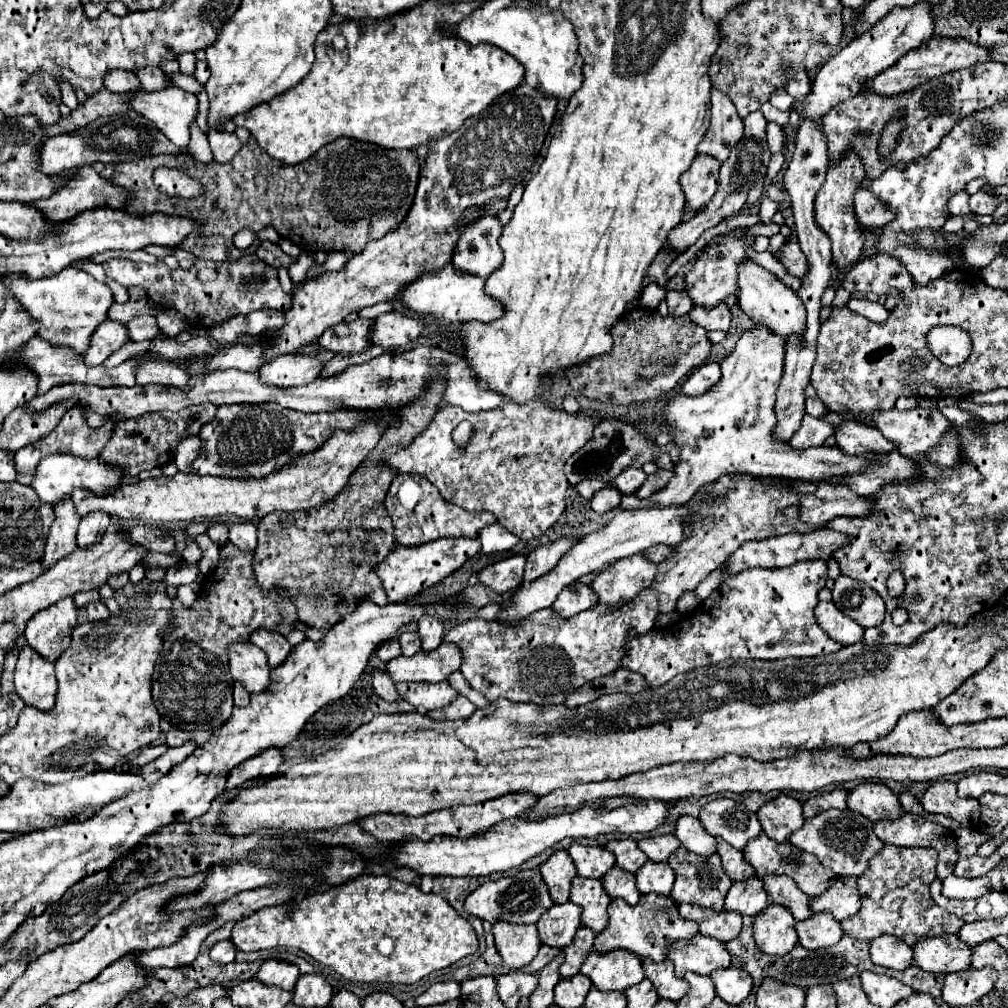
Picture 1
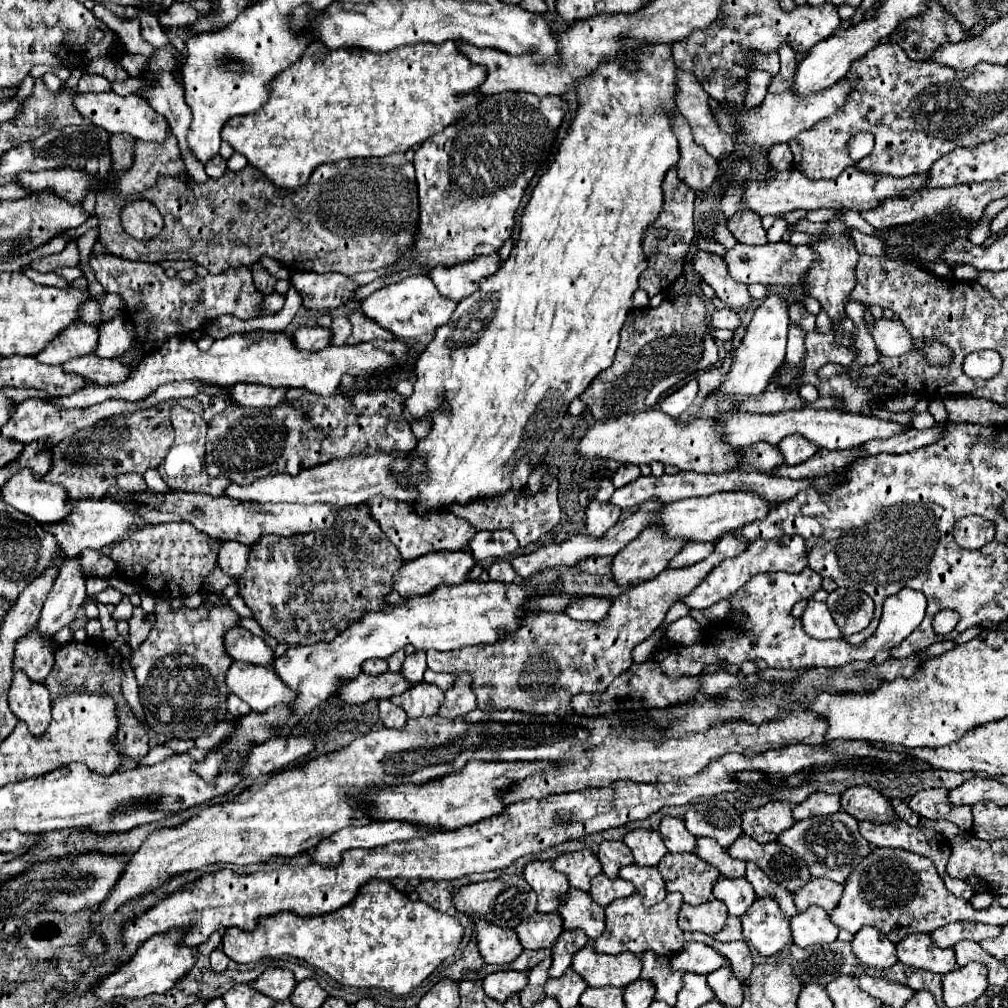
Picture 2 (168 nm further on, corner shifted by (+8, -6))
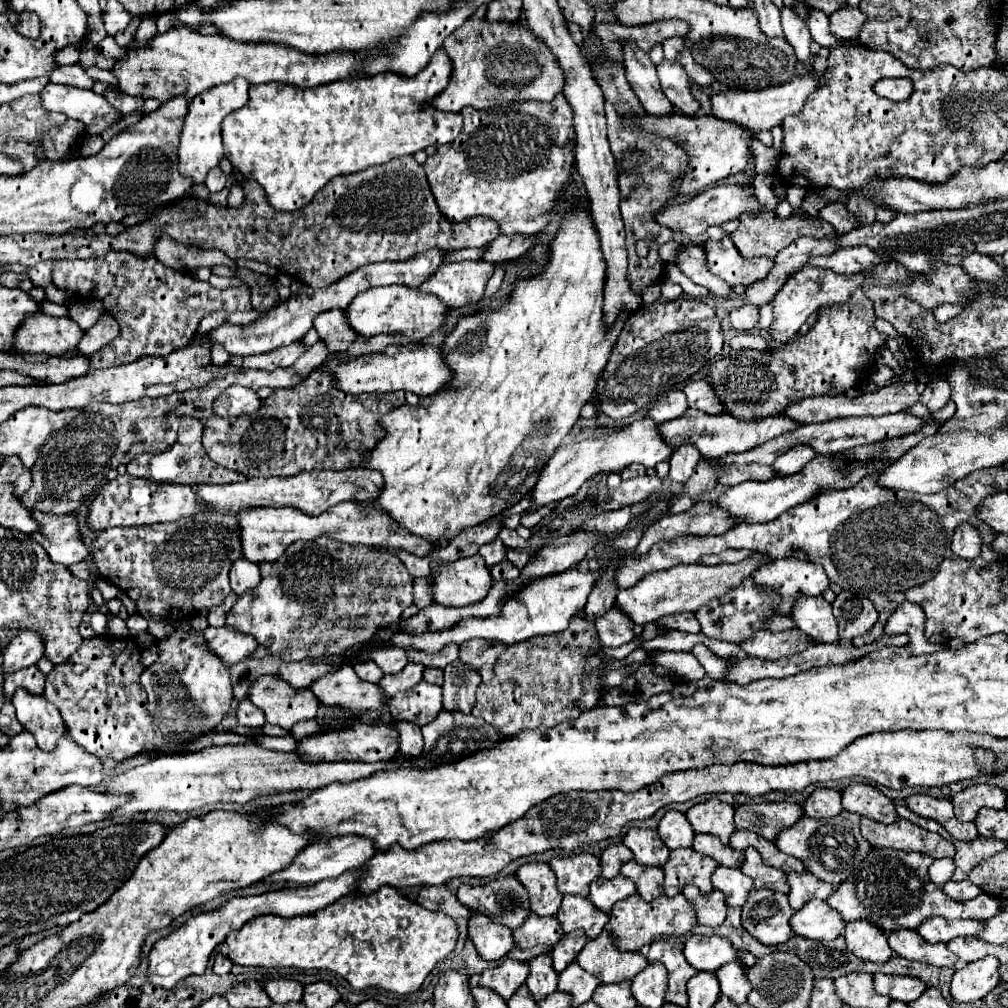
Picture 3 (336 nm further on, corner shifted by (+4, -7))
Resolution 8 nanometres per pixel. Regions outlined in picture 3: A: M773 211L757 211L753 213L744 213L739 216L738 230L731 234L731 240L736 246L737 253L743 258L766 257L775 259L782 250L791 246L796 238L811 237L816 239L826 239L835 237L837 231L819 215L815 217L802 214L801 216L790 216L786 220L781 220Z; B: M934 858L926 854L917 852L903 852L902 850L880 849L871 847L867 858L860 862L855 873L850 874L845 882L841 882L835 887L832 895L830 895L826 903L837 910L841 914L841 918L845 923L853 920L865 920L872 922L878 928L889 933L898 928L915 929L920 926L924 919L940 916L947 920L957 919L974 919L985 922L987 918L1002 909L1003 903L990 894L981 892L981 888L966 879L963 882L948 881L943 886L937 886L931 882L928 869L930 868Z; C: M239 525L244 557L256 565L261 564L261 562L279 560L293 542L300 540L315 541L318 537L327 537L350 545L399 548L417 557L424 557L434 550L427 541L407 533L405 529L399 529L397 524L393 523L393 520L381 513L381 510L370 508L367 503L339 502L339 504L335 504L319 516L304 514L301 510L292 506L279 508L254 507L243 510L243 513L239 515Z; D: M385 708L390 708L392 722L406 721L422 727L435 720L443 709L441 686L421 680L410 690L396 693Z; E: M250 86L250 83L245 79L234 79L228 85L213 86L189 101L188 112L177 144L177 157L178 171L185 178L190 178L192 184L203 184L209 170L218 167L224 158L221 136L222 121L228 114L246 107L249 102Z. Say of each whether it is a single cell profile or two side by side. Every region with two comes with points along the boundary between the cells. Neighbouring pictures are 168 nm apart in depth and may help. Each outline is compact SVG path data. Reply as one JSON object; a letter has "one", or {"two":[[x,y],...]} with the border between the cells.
{"A":"one","B":{"two":[[941,886],[950,897],[957,900],[970,899],[981,892]]},"C":"one","D":"one","E":"one"}

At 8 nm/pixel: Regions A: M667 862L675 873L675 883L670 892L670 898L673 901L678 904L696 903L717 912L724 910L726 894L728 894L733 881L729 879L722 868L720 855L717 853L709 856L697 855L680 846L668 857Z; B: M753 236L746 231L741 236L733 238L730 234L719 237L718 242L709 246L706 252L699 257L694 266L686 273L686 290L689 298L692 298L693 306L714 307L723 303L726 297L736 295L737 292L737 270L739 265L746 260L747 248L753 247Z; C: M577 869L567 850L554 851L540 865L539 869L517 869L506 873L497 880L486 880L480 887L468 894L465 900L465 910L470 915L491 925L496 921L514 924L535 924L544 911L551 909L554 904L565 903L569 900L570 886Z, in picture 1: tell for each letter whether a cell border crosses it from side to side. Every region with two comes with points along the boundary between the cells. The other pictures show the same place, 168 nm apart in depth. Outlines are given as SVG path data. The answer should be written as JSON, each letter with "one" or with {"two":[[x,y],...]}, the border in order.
{"A":"one","B":"one","C":{"two":[[538,869],[539,875],[554,903]]}}

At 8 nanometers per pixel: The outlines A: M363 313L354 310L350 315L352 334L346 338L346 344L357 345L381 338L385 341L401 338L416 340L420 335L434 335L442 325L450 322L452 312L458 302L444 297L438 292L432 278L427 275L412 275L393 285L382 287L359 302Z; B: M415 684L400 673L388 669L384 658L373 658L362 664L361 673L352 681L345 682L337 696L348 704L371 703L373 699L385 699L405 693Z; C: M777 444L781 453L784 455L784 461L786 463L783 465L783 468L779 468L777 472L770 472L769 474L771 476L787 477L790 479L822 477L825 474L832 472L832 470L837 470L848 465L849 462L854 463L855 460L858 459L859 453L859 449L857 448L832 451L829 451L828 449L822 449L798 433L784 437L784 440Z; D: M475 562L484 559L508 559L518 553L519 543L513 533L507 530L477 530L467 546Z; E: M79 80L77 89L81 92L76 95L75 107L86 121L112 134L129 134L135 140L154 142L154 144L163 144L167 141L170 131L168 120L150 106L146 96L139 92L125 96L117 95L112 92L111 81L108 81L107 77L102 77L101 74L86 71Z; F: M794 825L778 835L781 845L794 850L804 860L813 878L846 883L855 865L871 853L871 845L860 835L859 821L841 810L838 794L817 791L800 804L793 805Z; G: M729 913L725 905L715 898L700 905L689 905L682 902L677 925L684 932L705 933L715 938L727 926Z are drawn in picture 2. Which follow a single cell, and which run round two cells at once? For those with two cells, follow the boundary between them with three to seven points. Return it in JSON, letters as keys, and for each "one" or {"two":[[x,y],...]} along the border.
{"A":{"two":[[362,313],[379,324],[395,337]]},"B":{"two":[[388,670],[379,674],[368,671],[361,672]]},"C":{"two":[[819,448],[813,455],[802,462],[791,465],[786,463]]},"D":"one","E":{"two":[[81,92],[96,92],[111,92]]},"F":{"two":[[840,810],[827,815],[810,816],[795,822]]},"G":"one"}

